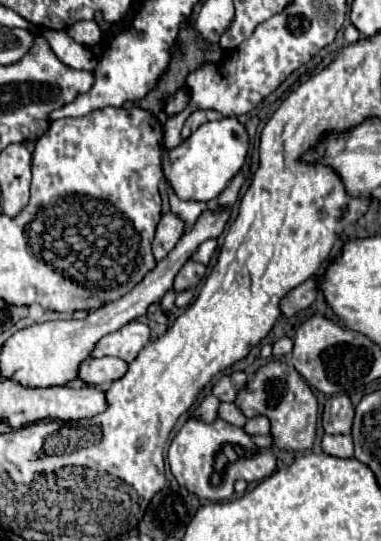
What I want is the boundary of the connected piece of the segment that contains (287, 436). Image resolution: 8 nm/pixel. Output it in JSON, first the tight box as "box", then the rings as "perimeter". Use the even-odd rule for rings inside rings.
{"box":[235,361,319,451],"perimeter":[[[269,361],[267,365],[259,367],[245,383],[245,387],[239,389],[235,405],[247,419],[265,415],[271,421],[273,445],[283,451],[305,451],[315,441],[319,413],[317,399],[309,385],[303,381],[303,377],[285,361]]]}

